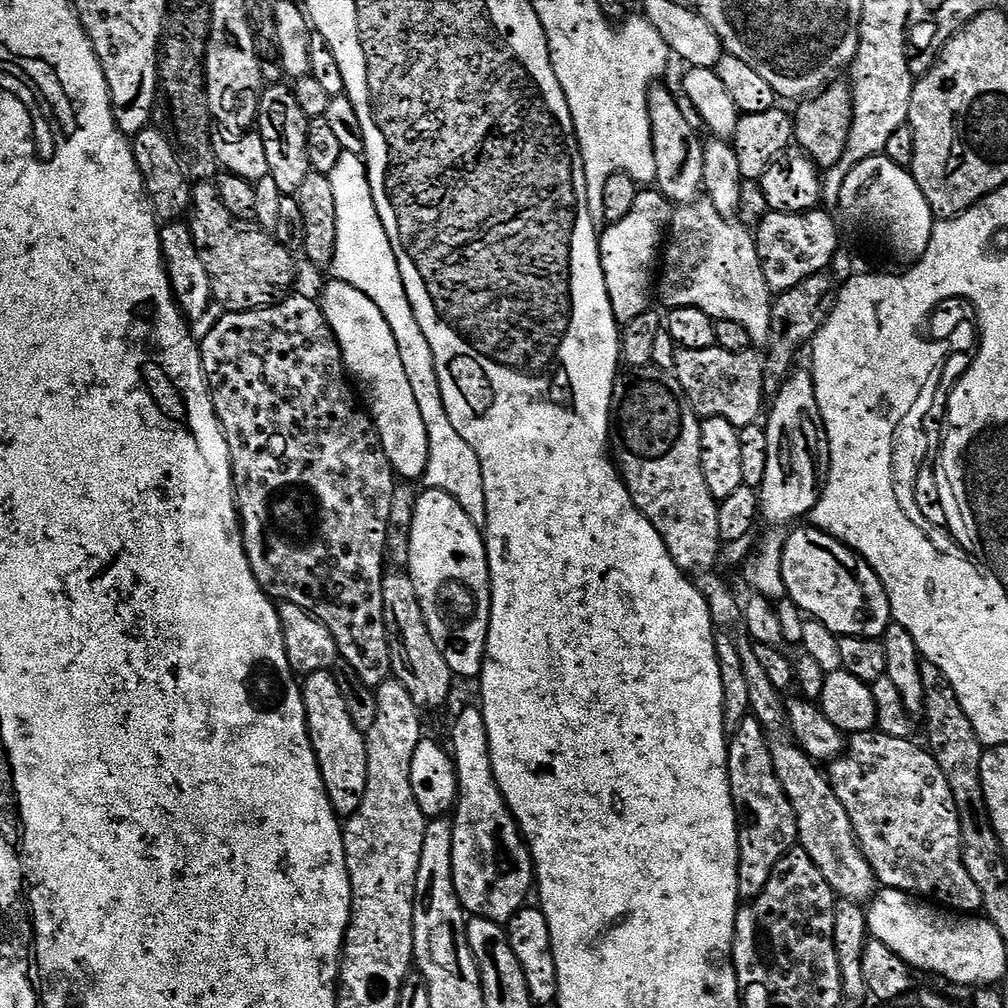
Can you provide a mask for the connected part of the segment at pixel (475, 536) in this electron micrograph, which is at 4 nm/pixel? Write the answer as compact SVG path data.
M443 491L428 492L416 504L416 521L412 524L412 568L410 575L415 580L424 580L428 586L436 584L438 580L456 580L456 582L472 582L472 592L480 596L486 602L486 592L498 592L498 590L486 590L498 588L497 581L492 573L492 560L488 557L488 544L481 525L472 520L470 514L464 509L455 496L445 494Z

